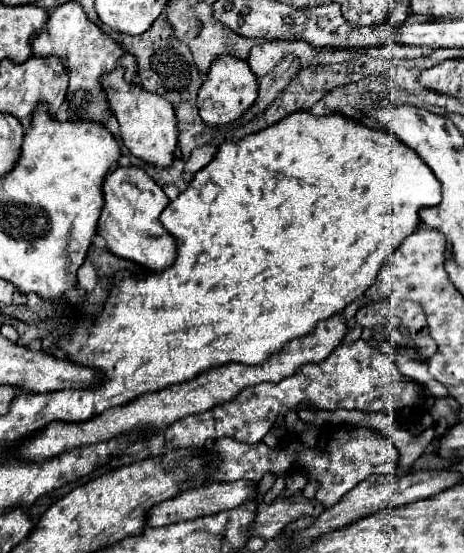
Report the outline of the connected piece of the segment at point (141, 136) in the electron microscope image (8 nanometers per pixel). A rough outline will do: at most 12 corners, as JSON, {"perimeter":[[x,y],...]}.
{"perimeter":[[123,71],[103,75],[123,145],[159,169],[175,161],[171,103]]}

